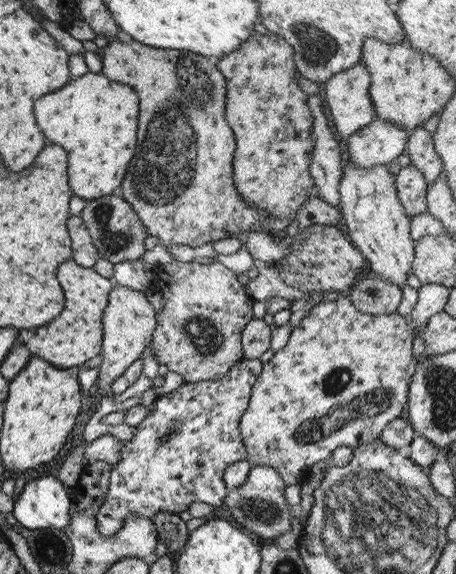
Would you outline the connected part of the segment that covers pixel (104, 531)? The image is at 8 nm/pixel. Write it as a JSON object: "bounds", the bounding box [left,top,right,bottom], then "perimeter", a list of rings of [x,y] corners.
{"bounds":[96,358,261,536],"perimeter":[[[242,358],[222,378],[184,383],[172,392],[157,396],[147,406],[148,415],[135,426],[135,435],[122,441],[120,459],[111,466],[108,492],[96,512],[96,530],[100,536],[116,534],[124,518],[130,514],[142,514],[144,518],[151,519],[160,512],[177,515],[187,510],[192,502],[204,502],[212,507],[224,502],[227,491],[222,480],[224,469],[232,463],[246,460],[239,420],[247,408],[250,391],[261,368],[260,360]]]}

